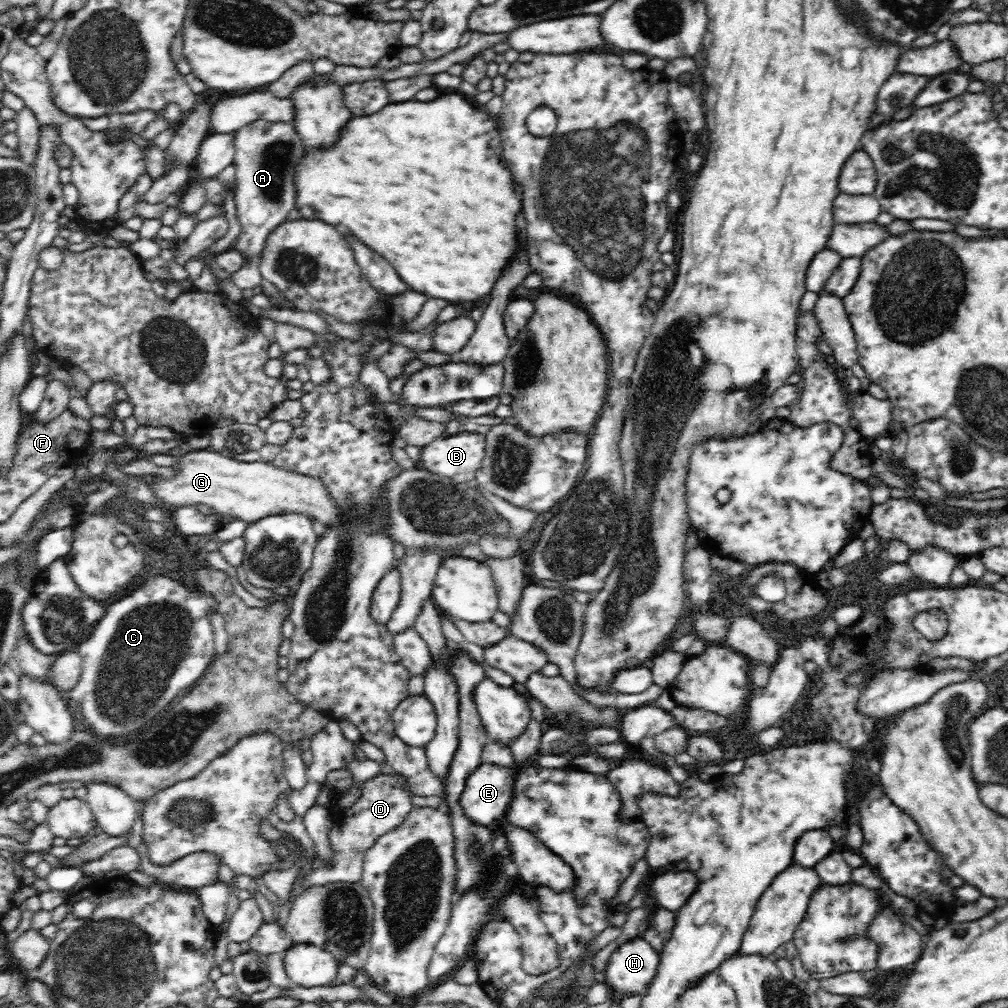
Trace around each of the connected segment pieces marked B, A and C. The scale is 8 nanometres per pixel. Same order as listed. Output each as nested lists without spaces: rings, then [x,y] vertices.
[[[460,432],[436,438],[421,448],[418,467],[457,483],[474,480],[485,457],[485,434]]]
[[[259,119],[230,134],[233,134],[235,147],[233,166],[236,186],[233,200],[241,226],[240,235],[234,241],[234,250],[244,256],[242,268],[233,272],[231,279],[240,290],[252,290],[262,282],[263,276],[259,269],[260,254],[268,234],[284,222],[294,208],[294,174],[306,150],[300,136],[296,134],[294,125],[286,122],[267,122]]]
[[[165,576],[150,578],[134,590],[134,594],[114,602],[106,610],[104,618],[96,624],[92,636],[80,644],[78,653],[83,660],[83,669],[80,680],[68,692],[68,698],[78,704],[84,724],[88,724],[88,731],[96,737],[120,742],[120,738],[154,720],[174,698],[188,692],[214,659],[215,635],[208,613],[216,608],[217,603],[213,598],[197,595]]]

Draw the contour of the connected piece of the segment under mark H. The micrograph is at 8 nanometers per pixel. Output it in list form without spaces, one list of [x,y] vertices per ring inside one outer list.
[[[641,935],[620,945],[607,961],[603,982],[619,993],[644,994],[656,976],[660,952]]]

